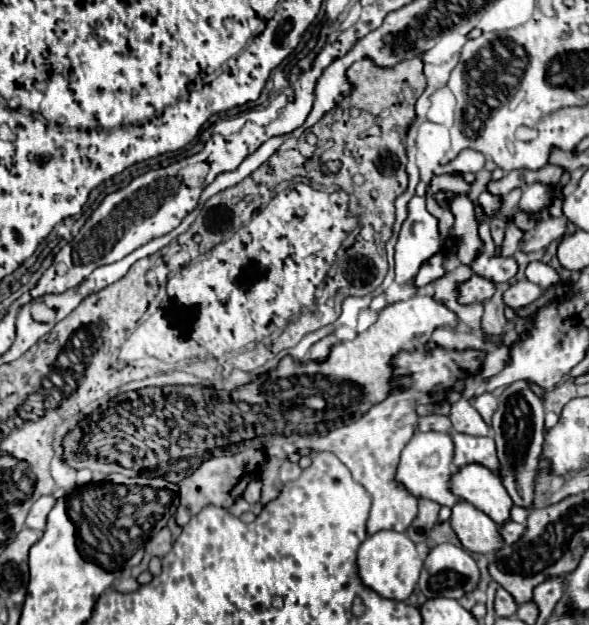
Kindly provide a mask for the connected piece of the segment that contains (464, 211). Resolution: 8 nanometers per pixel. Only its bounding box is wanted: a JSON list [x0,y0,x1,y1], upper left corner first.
[451,195,483,265]

